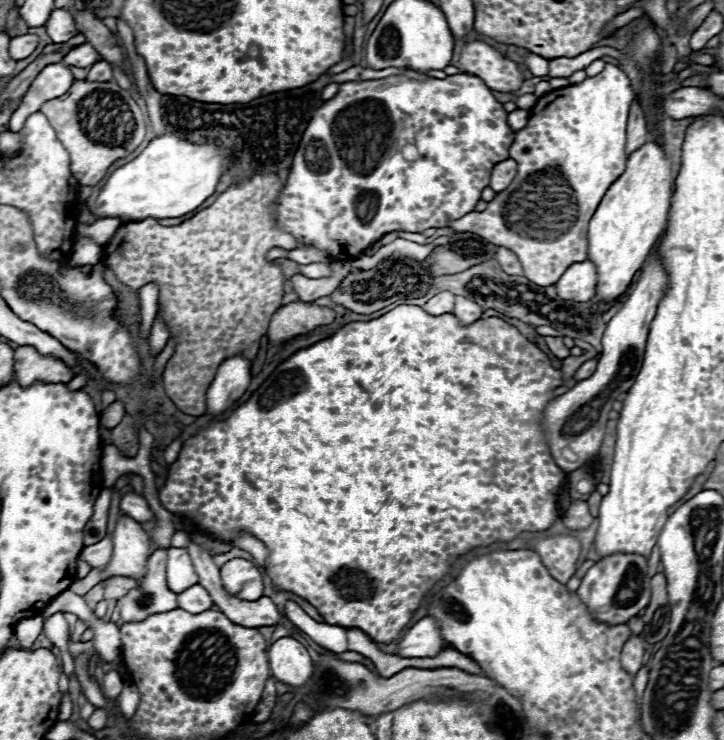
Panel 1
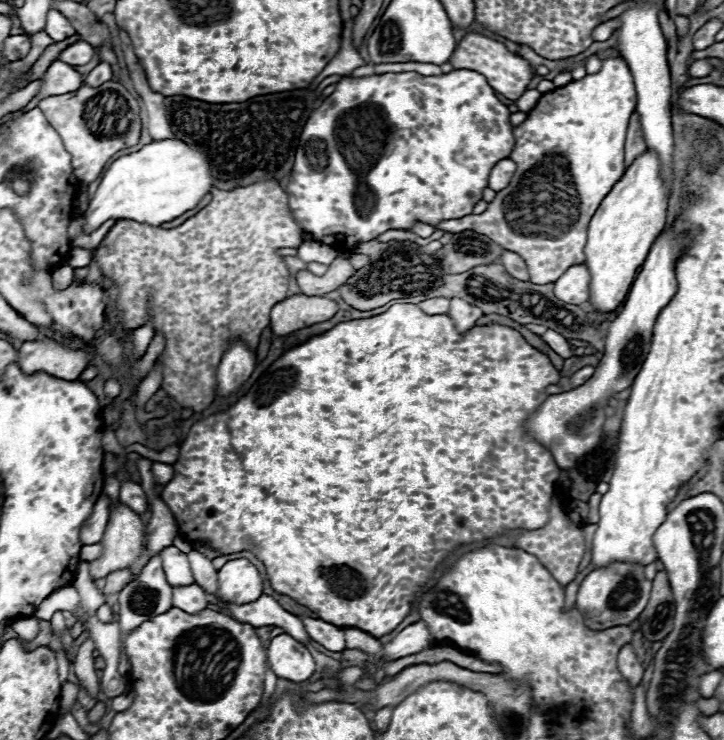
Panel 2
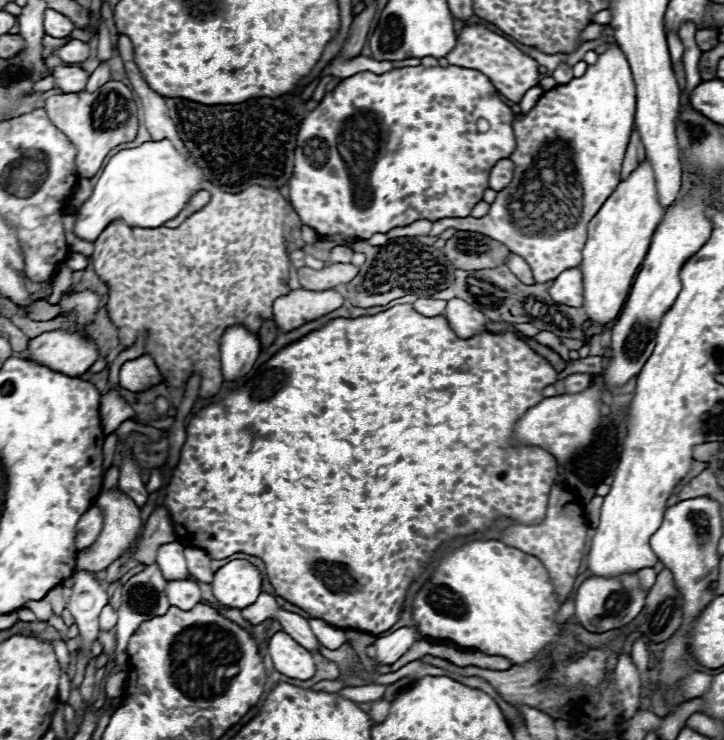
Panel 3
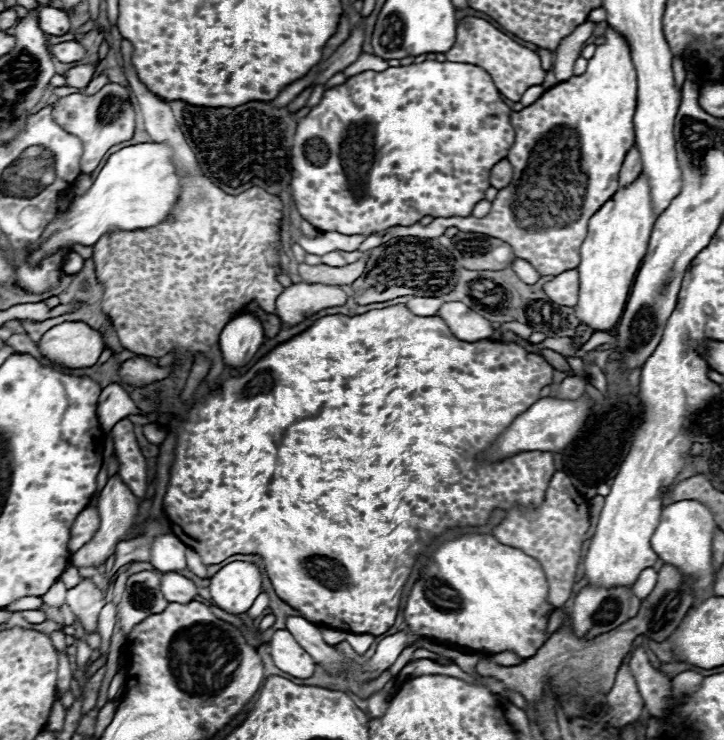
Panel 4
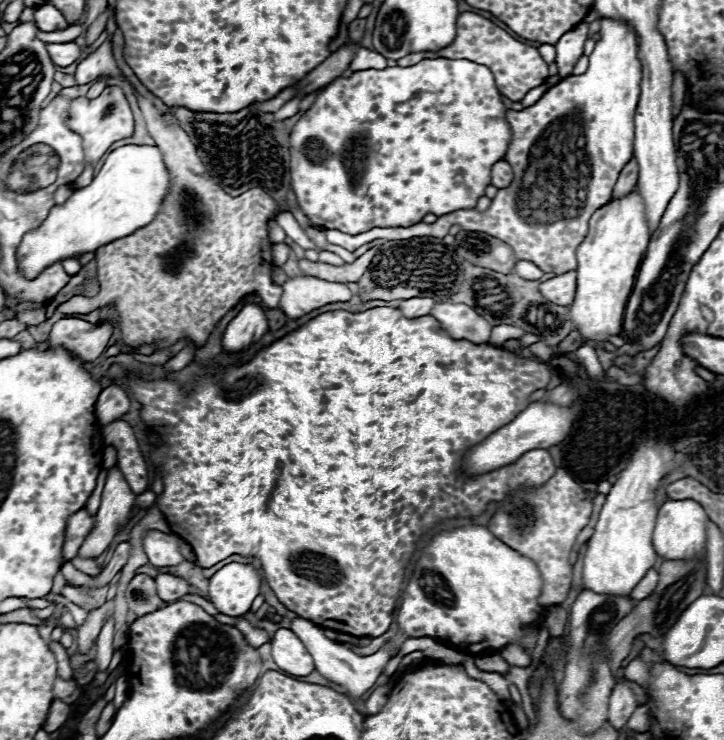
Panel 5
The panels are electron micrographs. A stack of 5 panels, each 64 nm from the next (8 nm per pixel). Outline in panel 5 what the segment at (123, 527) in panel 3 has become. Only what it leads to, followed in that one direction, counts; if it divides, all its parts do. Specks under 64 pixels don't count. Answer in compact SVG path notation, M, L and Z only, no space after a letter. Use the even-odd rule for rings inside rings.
M110 468L102 492L102 504L96 514L96 524L88 534L88 538L84 540L84 544L80 546L78 556L80 558L102 556L110 548L114 536L130 520L134 502L136 502L136 494L130 490L122 472L118 468Z

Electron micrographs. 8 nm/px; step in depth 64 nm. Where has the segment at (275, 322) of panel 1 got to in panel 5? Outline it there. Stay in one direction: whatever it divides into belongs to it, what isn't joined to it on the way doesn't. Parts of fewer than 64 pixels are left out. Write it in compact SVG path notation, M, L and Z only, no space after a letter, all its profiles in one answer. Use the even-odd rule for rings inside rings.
M298 276L290 278L282 284L284 294L280 298L278 308L292 320L302 318L304 314L332 304L332 302L348 302L352 298L352 292L346 288L346 284L326 282L310 276Z

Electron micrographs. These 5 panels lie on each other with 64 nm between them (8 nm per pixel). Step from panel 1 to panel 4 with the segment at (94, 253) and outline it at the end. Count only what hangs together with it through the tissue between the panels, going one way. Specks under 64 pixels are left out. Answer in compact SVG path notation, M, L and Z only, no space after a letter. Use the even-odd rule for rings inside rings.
M68 252L66 254L66 260L64 260L64 272L66 274L76 274L76 272L80 272L82 270L82 266L84 266L84 260L76 254L76 252Z

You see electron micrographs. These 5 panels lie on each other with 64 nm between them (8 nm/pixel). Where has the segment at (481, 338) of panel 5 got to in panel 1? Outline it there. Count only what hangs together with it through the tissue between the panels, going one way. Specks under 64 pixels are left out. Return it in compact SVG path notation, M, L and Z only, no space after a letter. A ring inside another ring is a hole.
M456 296L456 306L454 306L452 314L462 324L472 324L472 322L476 322L476 320L482 318L482 308L474 300L470 300L466 296Z

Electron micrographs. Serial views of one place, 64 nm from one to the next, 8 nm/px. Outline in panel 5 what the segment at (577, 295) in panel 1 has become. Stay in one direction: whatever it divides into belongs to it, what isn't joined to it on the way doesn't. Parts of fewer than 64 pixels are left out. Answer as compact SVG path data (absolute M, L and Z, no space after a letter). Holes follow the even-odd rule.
M566 272L560 276L554 276L546 282L540 284L540 292L546 300L560 304L560 306L570 306L574 302L576 294L576 272Z

